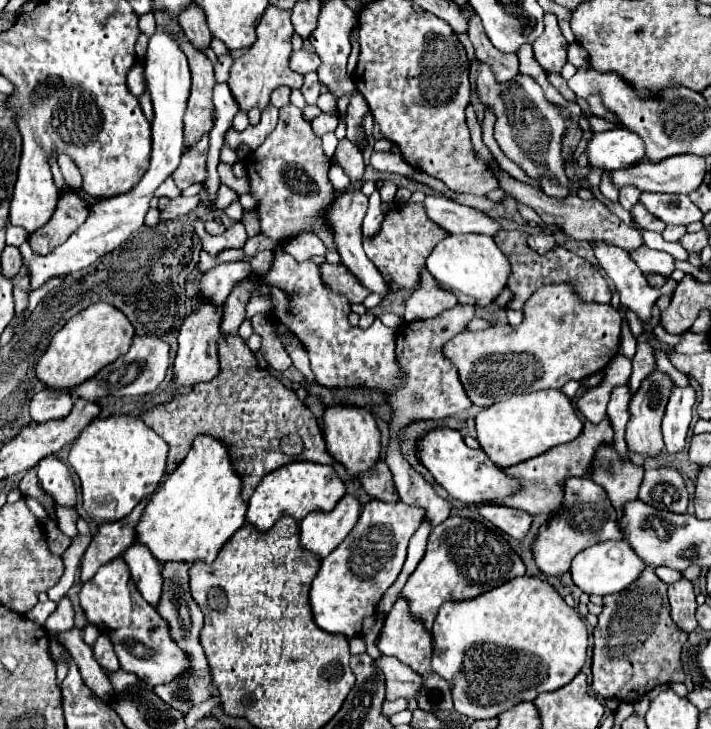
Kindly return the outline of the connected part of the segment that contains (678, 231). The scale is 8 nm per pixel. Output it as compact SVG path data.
M666 226L664 232L662 232L662 238L666 242L678 242L684 234L686 234L686 228L684 226Z

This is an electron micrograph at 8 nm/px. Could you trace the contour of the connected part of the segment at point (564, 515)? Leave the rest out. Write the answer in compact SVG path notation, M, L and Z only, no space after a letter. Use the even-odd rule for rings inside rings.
M568 478L564 482L564 510L554 514L546 526L538 530L538 536L532 542L532 554L536 566L548 576L560 576L570 570L574 554L580 550L604 542L604 540L622 540L622 532L616 524L616 510L612 508L602 486L594 484L590 478Z

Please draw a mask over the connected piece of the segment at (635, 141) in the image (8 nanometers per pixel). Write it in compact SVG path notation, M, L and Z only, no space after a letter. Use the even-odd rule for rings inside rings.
M626 128L592 134L586 142L588 164L600 170L620 170L638 164L644 158L644 142Z

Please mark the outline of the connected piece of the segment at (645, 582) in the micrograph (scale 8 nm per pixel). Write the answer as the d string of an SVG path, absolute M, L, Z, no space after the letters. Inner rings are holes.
M646 568L632 586L618 594L604 596L604 610L594 628L594 660L592 688L600 698L618 698L636 702L652 688L668 682L684 682L680 654L688 640L670 618L670 604L666 596L668 586Z

